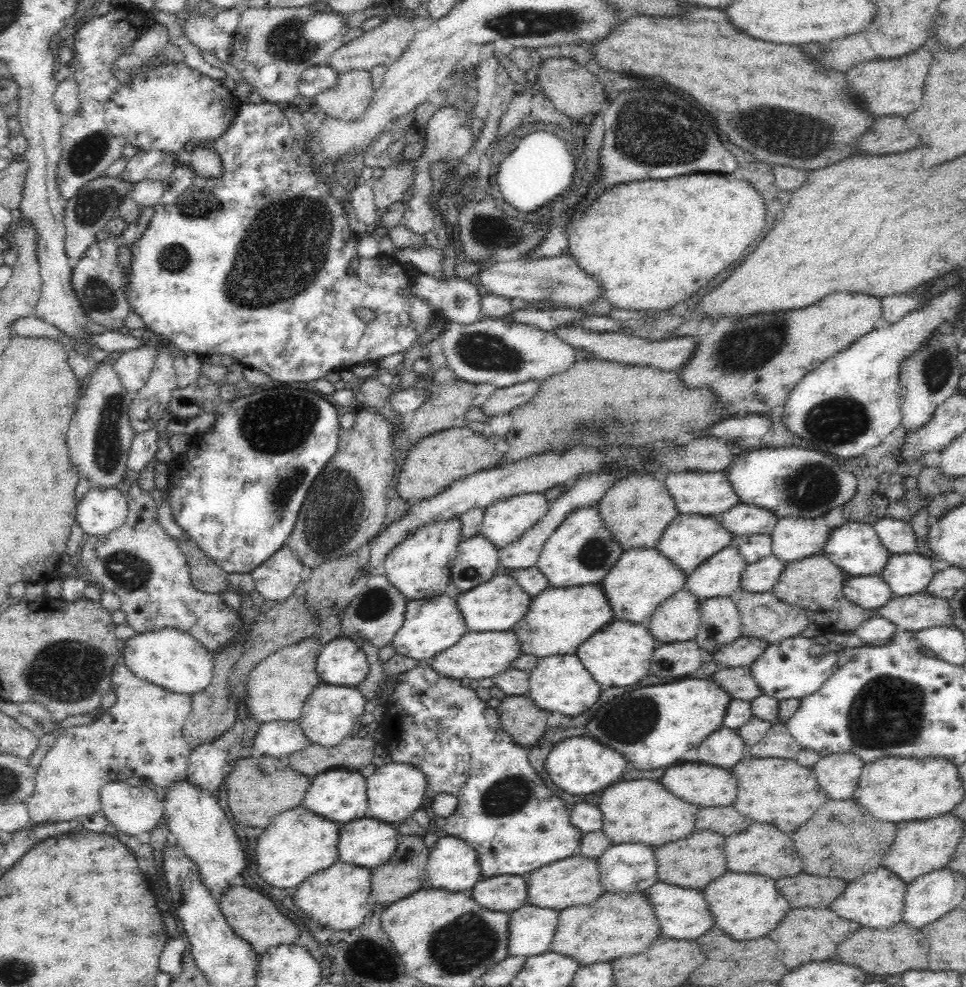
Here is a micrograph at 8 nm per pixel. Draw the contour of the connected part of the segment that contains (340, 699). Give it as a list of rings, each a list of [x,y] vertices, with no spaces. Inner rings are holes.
[[[321,681],[304,703],[298,723],[307,739],[312,741],[313,746],[333,747],[350,736],[352,728],[364,716],[366,702],[366,698],[357,687],[334,686]]]

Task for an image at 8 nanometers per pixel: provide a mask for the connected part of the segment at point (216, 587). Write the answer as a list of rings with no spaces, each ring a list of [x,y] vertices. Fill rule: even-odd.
[[[191,540],[182,543],[190,567],[190,579],[198,591],[220,595],[228,591],[228,573],[204,554]]]

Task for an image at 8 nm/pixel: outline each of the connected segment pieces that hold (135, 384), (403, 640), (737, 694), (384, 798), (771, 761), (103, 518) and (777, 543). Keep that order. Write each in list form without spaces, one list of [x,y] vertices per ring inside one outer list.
[[[144,345],[113,359],[113,367],[126,390],[136,394],[148,381],[156,360],[156,348]]]
[[[451,592],[435,597],[422,598],[407,602],[404,612],[404,622],[396,632],[391,645],[396,653],[415,658],[419,661],[430,661],[436,654],[454,646],[466,632],[464,617],[458,609]]]
[[[727,667],[715,672],[711,678],[730,694],[730,698],[751,701],[762,695],[762,689],[752,677],[750,670],[751,667]]]
[[[387,763],[376,768],[374,773],[366,778],[367,816],[398,826],[422,807],[425,792],[426,775],[418,767],[410,763]]]
[[[745,756],[730,770],[738,779],[738,794],[732,804],[736,811],[750,816],[754,822],[774,824],[782,832],[796,832],[800,828],[800,822],[812,818],[812,814],[828,800],[816,782],[813,769],[798,764],[795,758]]]
[[[115,486],[105,490],[91,488],[77,504],[75,521],[82,527],[84,536],[103,536],[117,530],[125,522],[128,504],[125,498],[124,486]]]
[[[822,517],[778,518],[772,532],[772,552],[784,564],[818,555],[833,532]]]

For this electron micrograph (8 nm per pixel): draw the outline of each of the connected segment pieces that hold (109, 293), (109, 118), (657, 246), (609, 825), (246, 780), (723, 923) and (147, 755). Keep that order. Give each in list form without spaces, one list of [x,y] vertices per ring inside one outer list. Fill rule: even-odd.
[[[154,207],[141,208],[139,217],[134,222],[129,222],[119,237],[110,235],[100,242],[94,241],[76,266],[72,267],[71,287],[90,323],[100,324],[108,331],[120,330],[124,325],[124,320],[126,320],[131,308],[126,298],[125,278],[119,267],[118,251],[116,250],[121,246],[128,248],[134,244],[147,229],[154,213]]]
[[[168,61],[166,64],[153,64],[148,65],[143,72],[140,73],[132,73],[130,82],[127,84],[122,83],[120,81],[117,82],[116,88],[113,90],[112,94],[109,95],[109,100],[105,104],[104,107],[104,123],[106,123],[106,129],[110,133],[114,135],[114,138],[117,138],[118,142],[121,142],[124,145],[130,144],[132,148],[136,148],[139,150],[138,152],[165,152],[166,154],[173,154],[175,156],[175,160],[179,164],[185,164],[188,168],[193,170],[195,176],[202,178],[218,178],[220,174],[222,174],[222,159],[220,159],[220,155],[214,149],[214,140],[220,137],[222,134],[226,133],[226,130],[232,125],[232,122],[235,122],[237,118],[236,114],[238,114],[238,110],[240,110],[240,101],[238,101],[238,97],[232,94],[232,91],[228,89],[223,82],[215,81],[214,79],[207,77],[206,75],[198,72],[198,70],[193,69],[191,66],[188,66],[183,62],[170,62]],[[200,140],[204,143],[202,148],[194,148],[194,152],[186,152],[183,146],[190,141]]]
[[[694,173],[678,176],[678,178],[667,178],[658,180],[638,180],[618,184],[608,192],[602,192],[598,200],[588,206],[586,214],[580,214],[580,218],[573,226],[567,228],[568,233],[568,254],[576,261],[576,264],[590,277],[596,278],[601,284],[601,298],[608,300],[613,307],[620,310],[652,310],[660,311],[676,306],[678,302],[690,298],[696,290],[706,286],[716,274],[720,274],[728,264],[736,262],[748,246],[760,236],[764,228],[764,202],[759,192],[746,179],[738,180],[732,173]]]
[[[646,778],[620,782],[608,787],[600,798],[600,810],[602,810],[601,829],[611,844],[640,842],[658,847],[666,842],[676,842],[678,838],[686,838],[694,830],[700,807],[670,793],[660,780]]]
[[[262,756],[258,758],[242,757],[228,771],[225,778],[228,795],[228,806],[233,818],[246,824],[246,826],[265,829],[270,821],[282,811],[296,808],[302,803],[311,778],[296,772],[288,764],[282,766],[282,762]]]
[[[726,872],[704,888],[706,902],[714,914],[716,926],[738,940],[754,940],[774,930],[790,910],[790,904],[776,890],[776,880],[756,874]]]
[[[121,661],[114,666],[110,676],[112,691],[117,696],[116,702],[106,711],[101,711],[97,722],[81,726],[71,726],[59,730],[57,738],[36,767],[34,792],[26,798],[31,825],[48,822],[71,821],[78,816],[90,816],[100,813],[100,788],[110,782],[125,782],[129,778],[153,782],[158,792],[168,790],[174,782],[187,778],[188,758],[191,748],[182,739],[181,730],[190,714],[191,695],[178,694],[138,678]]]

